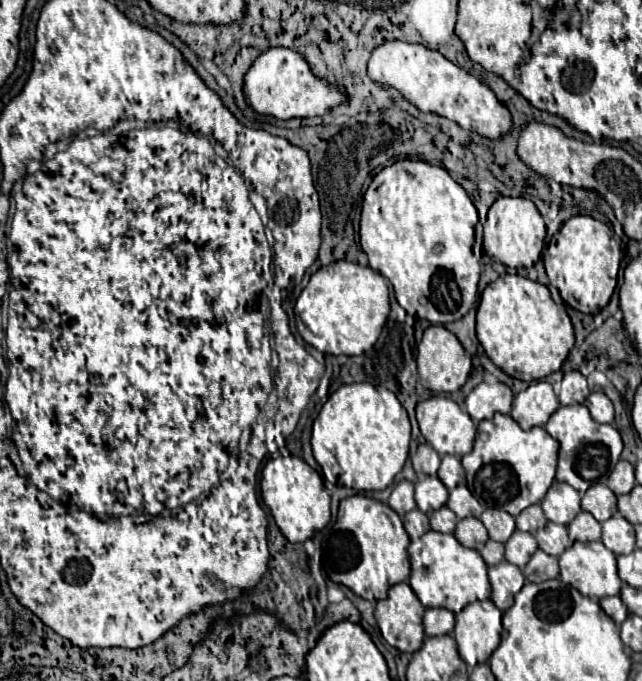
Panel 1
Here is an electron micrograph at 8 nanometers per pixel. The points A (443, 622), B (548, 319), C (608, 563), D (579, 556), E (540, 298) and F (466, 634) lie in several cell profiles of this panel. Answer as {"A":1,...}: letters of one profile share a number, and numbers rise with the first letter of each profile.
{"A":1,"B":2,"C":3,"D":3,"E":2,"F":4}

